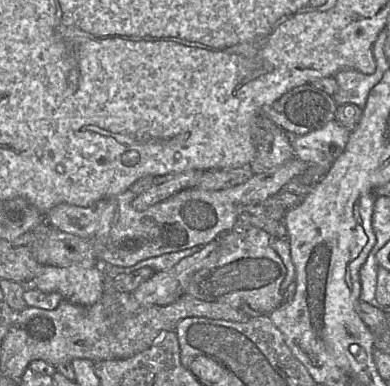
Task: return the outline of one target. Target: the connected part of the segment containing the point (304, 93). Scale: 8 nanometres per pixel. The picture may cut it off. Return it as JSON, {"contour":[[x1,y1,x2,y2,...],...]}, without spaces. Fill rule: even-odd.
{"contour":[[309,83,265,105,262,114,290,135,305,135,334,120,337,107,332,95]]}

